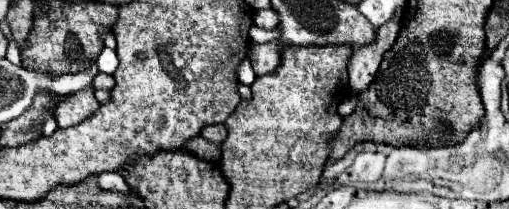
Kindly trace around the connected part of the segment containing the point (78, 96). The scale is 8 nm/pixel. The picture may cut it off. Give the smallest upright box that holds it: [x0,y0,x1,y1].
[54,89,100,127]

